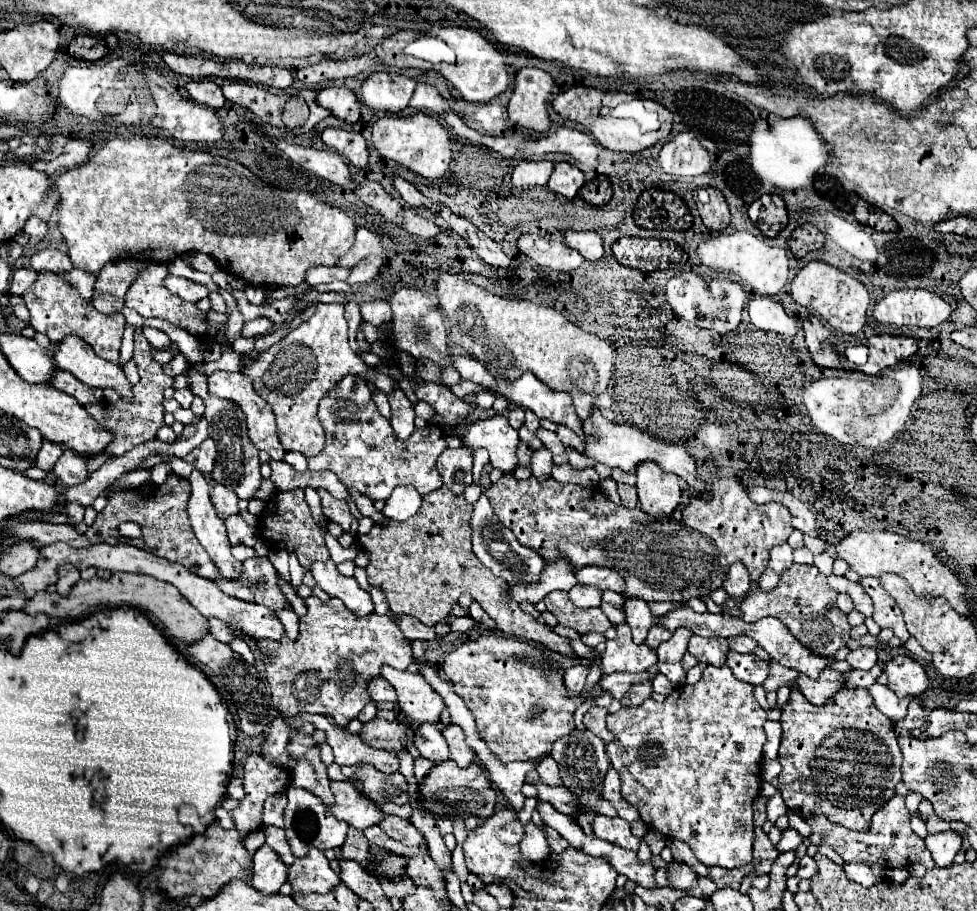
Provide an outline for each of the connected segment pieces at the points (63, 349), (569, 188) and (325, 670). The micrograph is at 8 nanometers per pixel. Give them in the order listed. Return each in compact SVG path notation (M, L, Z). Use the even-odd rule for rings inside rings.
M66 336L62 344L54 346L54 360L60 370L74 374L88 386L96 388L116 388L122 398L130 400L130 384L124 372L100 356L94 356L78 336Z
M558 162L550 176L548 188L566 198L574 198L578 194L578 190L584 186L584 182L586 182L586 178L580 168L576 168L570 162Z
M314 594L304 600L308 612L300 618L300 634L296 640L282 636L282 640L258 640L256 648L260 652L260 660L266 670L266 680L272 688L274 708L284 716L294 716L298 712L314 712L332 716L338 726L346 726L350 720L358 716L358 712L370 702L366 692L372 678L380 676L382 666L396 666L396 670L406 670L412 662L410 642L402 636L400 628L388 616L380 616L376 612L368 616L356 616L350 612L338 598L330 598L322 602Z

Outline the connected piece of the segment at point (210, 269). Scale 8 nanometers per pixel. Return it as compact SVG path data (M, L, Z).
M196 254L196 258L192 260L192 268L200 270L200 272L206 272L206 274L214 274L218 270L216 262L206 254Z

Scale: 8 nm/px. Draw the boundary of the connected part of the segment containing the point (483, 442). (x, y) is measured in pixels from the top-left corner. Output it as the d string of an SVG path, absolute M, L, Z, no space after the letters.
M500 414L468 424L462 430L462 446L466 446L470 452L480 448L488 450L492 468L502 472L512 472L516 468L518 442L518 432L510 426L508 418Z

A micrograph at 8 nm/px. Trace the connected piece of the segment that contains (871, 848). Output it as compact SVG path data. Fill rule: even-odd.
M894 794L872 816L870 828L866 832L852 832L850 828L844 828L842 824L830 824L830 820L826 820L826 816L810 816L810 818L806 818L806 822L812 828L810 842L814 846L826 844L826 846L834 848L844 858L844 862L872 862L872 864L880 864L884 868L906 868L912 864L922 864L928 870L936 868L934 858L930 856L930 852L924 846L924 840L920 836L916 836L914 830L910 828L910 812L904 804L904 798L898 794Z

